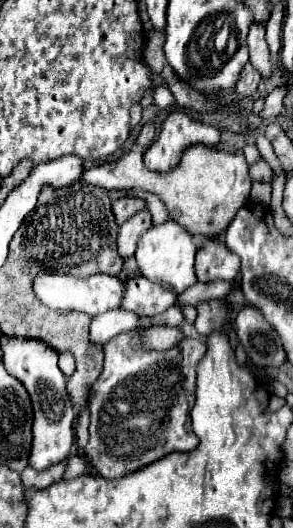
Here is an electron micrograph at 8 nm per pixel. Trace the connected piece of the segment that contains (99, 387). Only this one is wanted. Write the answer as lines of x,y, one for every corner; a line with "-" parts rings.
137,331
117,335
105,347
105,367
99,379
93,383
89,399
89,443
85,455
93,469
107,479
129,475
173,451
191,451
199,439
191,429
189,411
195,401
195,371
197,363
205,355
207,345
199,339
183,339
179,345
167,351
149,351
143,347
143,339

